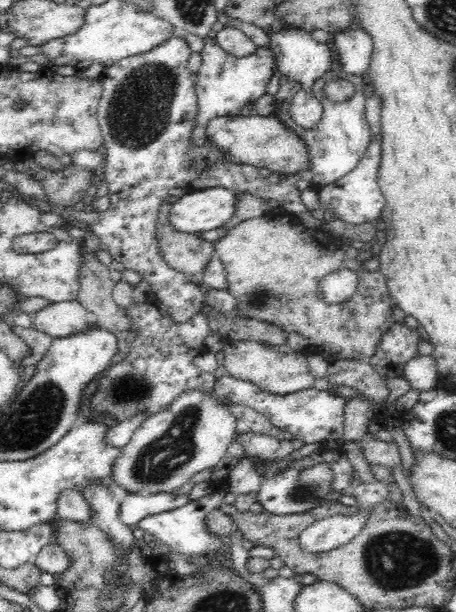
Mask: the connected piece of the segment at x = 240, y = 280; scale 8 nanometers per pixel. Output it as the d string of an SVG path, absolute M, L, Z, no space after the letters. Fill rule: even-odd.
M269 213L250 218L236 224L224 237L214 243L215 255L224 264L228 291L239 303L238 313L244 319L255 319L274 323L284 333L296 332L309 339L311 346L318 346L319 352L329 359L368 360L376 352L382 334L395 321L392 318L393 299L389 294L386 280L379 272L369 272L356 258L348 258L345 252L331 245L329 236L317 224L303 221L297 215ZM338 270L352 270L359 279L356 293L341 304L326 304L317 296L317 287L328 274Z

